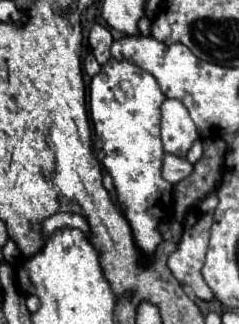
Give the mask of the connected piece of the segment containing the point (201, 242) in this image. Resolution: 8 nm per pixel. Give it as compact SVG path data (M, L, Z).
M209 194L197 208L193 208L185 220L185 232L181 236L179 248L169 256L167 266L171 270L171 274L181 282L181 284L189 284L193 288L193 292L197 294L197 298L201 300L213 300L213 292L209 290L209 286L205 284L203 276L201 276L201 268L205 262L205 254L207 254L207 244L209 244L209 232L211 232L211 224L213 224L213 212L217 208L217 196Z

